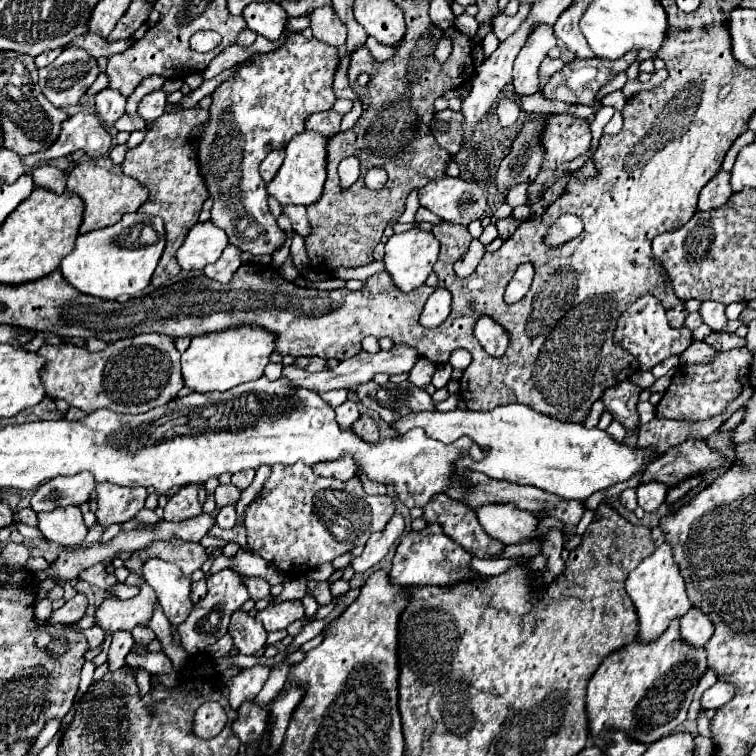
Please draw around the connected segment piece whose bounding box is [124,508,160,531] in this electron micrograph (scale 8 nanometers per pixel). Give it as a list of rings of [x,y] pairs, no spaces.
[[[143,508],[139,512],[138,516],[124,523],[124,531],[131,530],[135,528],[137,525],[139,525],[140,523],[144,523],[147,525],[153,525],[159,521],[160,521],[159,517],[156,515],[156,513],[153,510]]]

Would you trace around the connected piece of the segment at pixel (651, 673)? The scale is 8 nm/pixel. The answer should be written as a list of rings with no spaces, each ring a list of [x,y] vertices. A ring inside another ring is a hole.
[[[671,620],[667,632],[651,644],[637,638],[623,646],[623,650],[609,654],[587,688],[589,734],[593,744],[599,748],[605,746],[599,738],[599,732],[605,726],[623,730],[629,738],[643,744],[653,744],[675,732],[677,726],[685,722],[699,678],[707,668],[705,648],[683,644],[683,638],[679,636],[679,620]]]

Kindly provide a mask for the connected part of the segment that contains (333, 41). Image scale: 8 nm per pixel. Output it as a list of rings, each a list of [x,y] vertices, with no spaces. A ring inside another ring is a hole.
[[[331,4],[323,6],[323,8],[315,8],[315,12],[309,14],[311,20],[311,30],[313,36],[329,46],[339,48],[341,44],[345,44],[345,36],[347,36],[347,28],[345,24],[335,16]]]

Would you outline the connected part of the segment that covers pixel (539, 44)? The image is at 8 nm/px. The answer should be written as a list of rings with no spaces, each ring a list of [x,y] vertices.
[[[537,26],[523,50],[519,52],[515,60],[515,94],[517,96],[529,96],[539,92],[539,64],[547,56],[547,52],[557,46],[557,38],[553,34],[553,28],[549,26]]]

